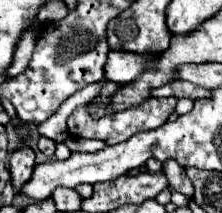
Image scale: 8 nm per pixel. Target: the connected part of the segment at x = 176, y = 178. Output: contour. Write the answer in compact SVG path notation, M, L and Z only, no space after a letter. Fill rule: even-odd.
M168 162L168 164L164 164L164 174L168 176L172 190L176 190L184 196L192 196L192 182L188 180L184 168L180 168L176 162Z

